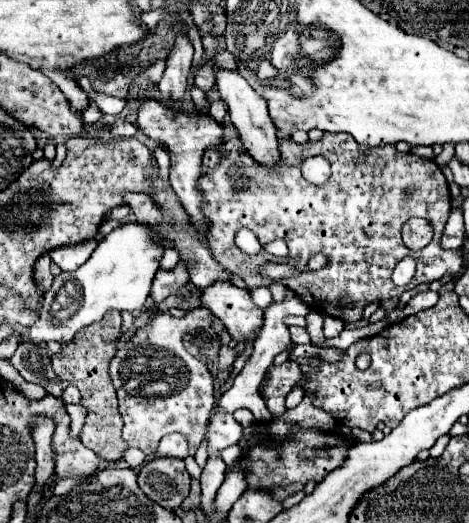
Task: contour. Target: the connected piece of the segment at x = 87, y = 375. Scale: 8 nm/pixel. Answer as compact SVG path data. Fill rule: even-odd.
M117 310L107 312L99 324L91 324L87 328L81 328L75 334L75 340L71 344L61 344L61 352L53 354L53 372L67 380L69 384L77 386L81 392L81 406L87 408L87 418L81 430L81 442L91 448L101 460L105 462L117 462L123 458L125 450L129 448L127 442L121 438L121 416L117 408L117 392L111 384L109 376L109 362L117 352L117 342L121 338L121 314Z

